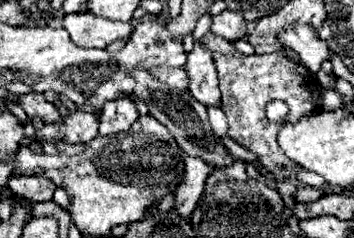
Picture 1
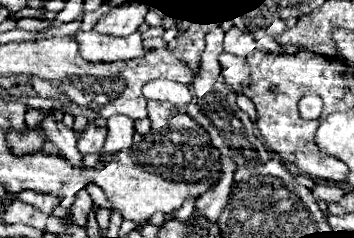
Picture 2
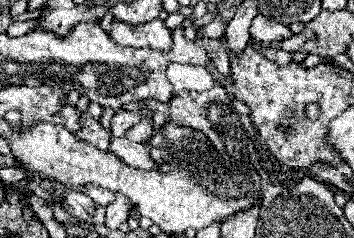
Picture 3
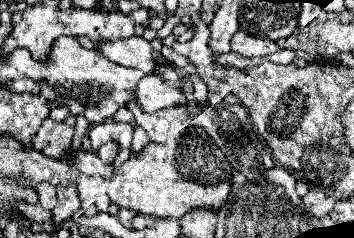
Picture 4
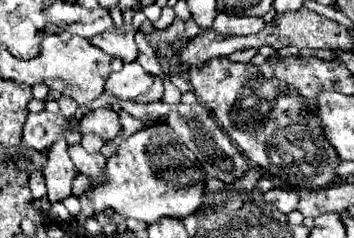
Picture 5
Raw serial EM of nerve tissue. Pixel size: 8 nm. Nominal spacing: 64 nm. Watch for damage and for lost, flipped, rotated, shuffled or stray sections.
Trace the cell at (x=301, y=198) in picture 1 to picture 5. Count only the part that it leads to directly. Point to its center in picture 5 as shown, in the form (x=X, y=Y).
(x=286, y=201)

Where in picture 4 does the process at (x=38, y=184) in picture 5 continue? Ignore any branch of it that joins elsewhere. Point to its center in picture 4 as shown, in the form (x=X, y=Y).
(x=47, y=195)

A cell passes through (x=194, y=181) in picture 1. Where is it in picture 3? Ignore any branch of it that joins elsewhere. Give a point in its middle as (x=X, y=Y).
(x=240, y=230)

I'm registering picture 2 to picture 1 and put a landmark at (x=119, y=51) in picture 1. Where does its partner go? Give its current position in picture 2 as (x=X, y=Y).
(x=128, y=66)

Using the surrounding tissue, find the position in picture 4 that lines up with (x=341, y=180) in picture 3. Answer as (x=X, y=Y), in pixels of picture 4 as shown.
(x=306, y=167)

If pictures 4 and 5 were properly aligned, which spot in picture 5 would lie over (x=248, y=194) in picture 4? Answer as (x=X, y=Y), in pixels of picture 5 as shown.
(x=217, y=192)

